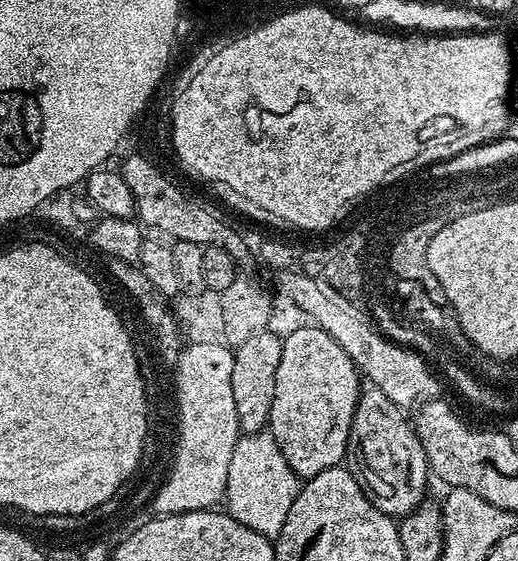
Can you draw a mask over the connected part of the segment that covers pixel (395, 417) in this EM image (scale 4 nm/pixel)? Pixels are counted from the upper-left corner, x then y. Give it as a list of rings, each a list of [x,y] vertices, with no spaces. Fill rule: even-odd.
[[[361,378],[360,402],[356,404],[354,421],[350,425],[346,466],[358,481],[362,493],[382,513],[401,520],[425,500],[430,470],[423,445],[409,416],[374,381]]]

